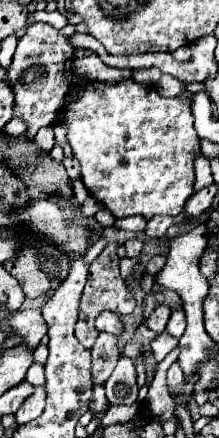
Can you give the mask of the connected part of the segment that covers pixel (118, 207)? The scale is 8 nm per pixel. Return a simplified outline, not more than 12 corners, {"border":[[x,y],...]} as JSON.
{"border":[[88,84],[62,114],[116,218],[178,216],[200,140],[190,100]]}

